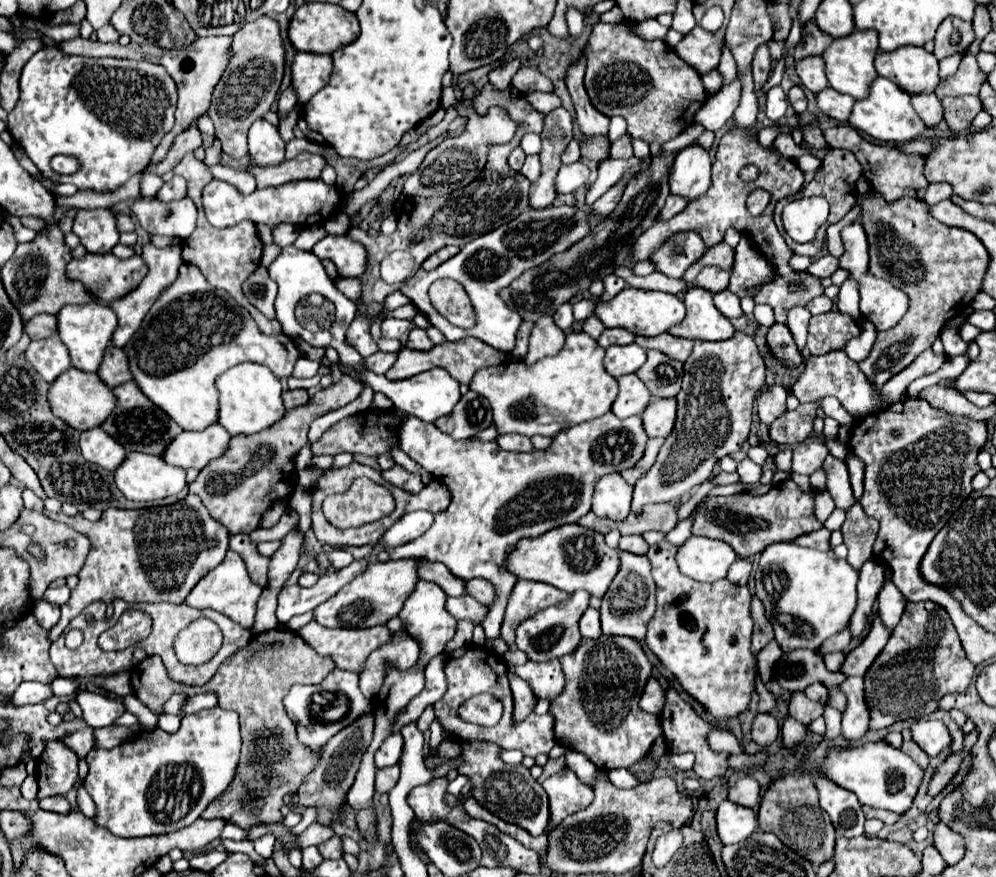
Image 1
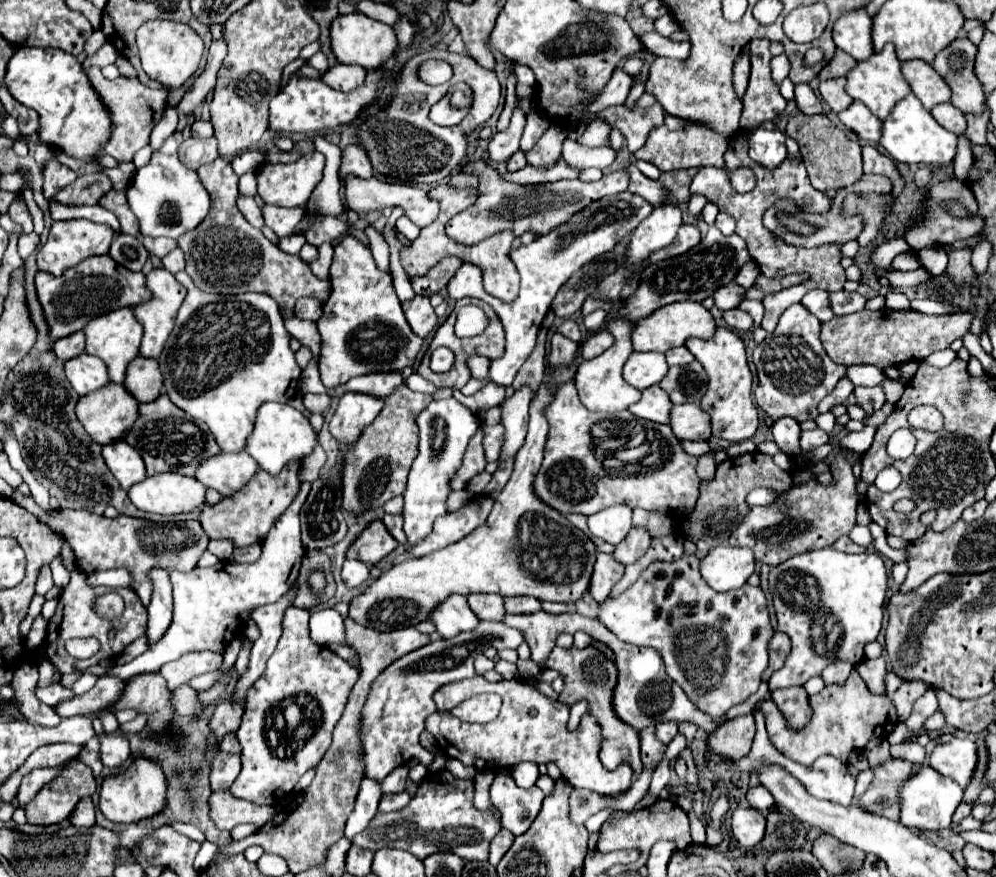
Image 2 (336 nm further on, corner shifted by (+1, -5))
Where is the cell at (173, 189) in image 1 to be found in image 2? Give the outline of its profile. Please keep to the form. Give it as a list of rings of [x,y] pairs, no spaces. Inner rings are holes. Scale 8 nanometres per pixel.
[[[192,137],[180,145],[180,161],[190,169],[198,169],[208,161],[214,161],[216,157],[218,157],[218,145],[214,137],[208,139]]]

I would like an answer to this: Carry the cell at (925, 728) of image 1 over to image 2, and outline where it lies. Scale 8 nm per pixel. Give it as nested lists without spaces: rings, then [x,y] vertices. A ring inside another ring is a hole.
[[[952,739],[950,743],[938,743],[930,755],[930,767],[940,775],[954,779],[962,789],[968,787],[978,763],[976,743],[970,739]]]

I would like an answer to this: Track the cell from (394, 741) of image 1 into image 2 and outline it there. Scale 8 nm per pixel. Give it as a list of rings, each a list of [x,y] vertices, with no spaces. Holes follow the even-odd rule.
[[[364,779],[360,785],[360,791],[358,791],[358,797],[356,797],[356,807],[346,821],[346,833],[344,835],[348,841],[352,841],[354,835],[358,835],[362,829],[366,829],[366,825],[372,821],[372,817],[378,811],[380,797],[382,797],[380,783]]]

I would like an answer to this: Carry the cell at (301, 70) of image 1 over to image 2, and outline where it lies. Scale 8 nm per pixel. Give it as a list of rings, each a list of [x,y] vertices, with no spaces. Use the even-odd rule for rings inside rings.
[[[340,63],[330,67],[322,75],[322,81],[338,91],[352,91],[354,87],[362,85],[364,79],[366,79],[366,69],[354,65],[340,65]]]

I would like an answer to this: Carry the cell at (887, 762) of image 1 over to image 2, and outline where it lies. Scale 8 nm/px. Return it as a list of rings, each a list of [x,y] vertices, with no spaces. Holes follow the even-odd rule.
[[[924,765],[900,789],[902,789],[900,791],[900,799],[902,799],[900,823],[906,827],[916,827],[916,829],[926,829],[926,831],[940,831],[940,829],[950,827],[952,815],[956,807],[960,805],[962,793],[964,793],[964,789],[956,781],[946,779],[932,767],[924,767]]]

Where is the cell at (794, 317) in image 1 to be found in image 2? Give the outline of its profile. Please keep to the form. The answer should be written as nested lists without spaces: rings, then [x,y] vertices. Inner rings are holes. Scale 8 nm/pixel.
[[[812,289],[810,293],[804,295],[802,303],[810,309],[810,313],[814,313],[822,323],[824,321],[830,321],[834,317],[832,309],[830,309],[830,301],[828,301],[828,291],[822,291],[822,289]]]

